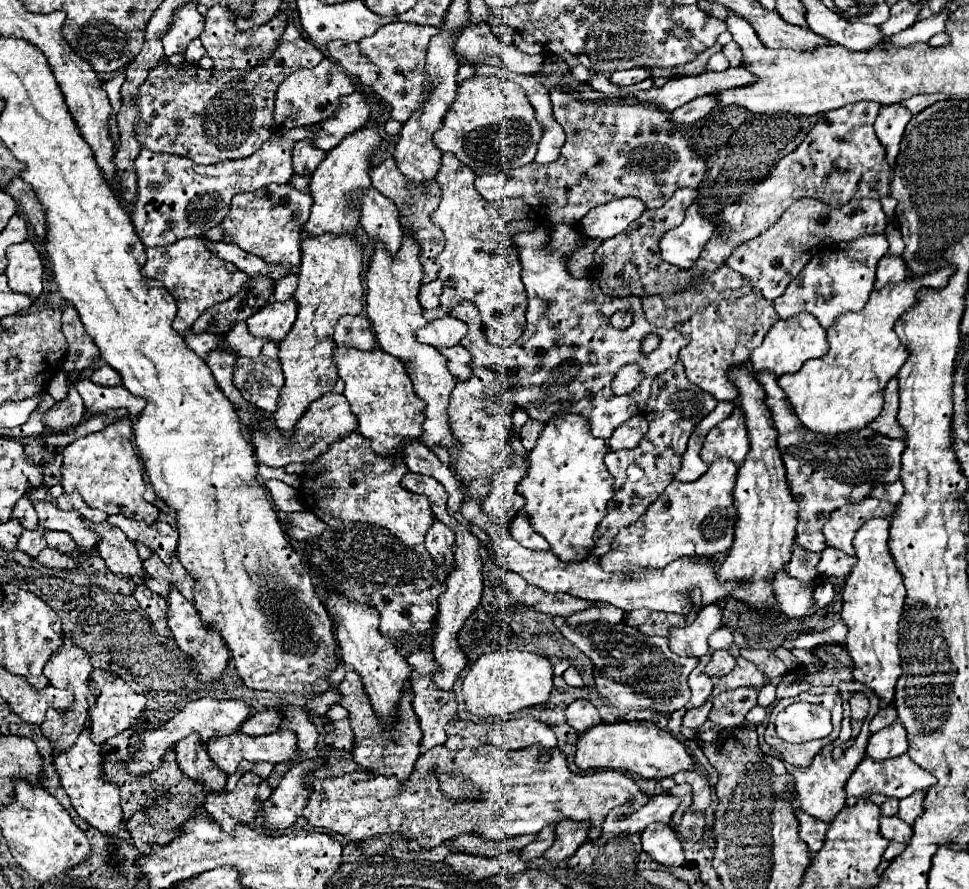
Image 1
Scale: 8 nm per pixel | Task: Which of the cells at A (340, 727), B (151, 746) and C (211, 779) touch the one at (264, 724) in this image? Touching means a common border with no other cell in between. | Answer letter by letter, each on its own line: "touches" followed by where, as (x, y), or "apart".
A: apart
B: touches (245, 719)
C: apart

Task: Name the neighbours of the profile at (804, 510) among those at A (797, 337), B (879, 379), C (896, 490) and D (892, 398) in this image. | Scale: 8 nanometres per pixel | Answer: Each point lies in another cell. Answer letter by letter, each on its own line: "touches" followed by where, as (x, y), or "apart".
A: touches (767, 370)
B: touches (804, 424)
C: touches (881, 485)
D: touches (883, 433)

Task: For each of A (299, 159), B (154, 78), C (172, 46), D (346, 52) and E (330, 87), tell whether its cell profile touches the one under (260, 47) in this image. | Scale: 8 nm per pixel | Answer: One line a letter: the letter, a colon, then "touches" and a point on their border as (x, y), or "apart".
A: apart
B: touches (259, 65)
C: touches (203, 26)
D: apart
E: apart

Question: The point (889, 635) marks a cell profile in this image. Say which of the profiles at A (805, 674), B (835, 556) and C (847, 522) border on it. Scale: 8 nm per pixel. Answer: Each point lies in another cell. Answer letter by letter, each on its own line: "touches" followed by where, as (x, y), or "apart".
A: touches (860, 681)
B: touches (852, 568)
C: touches (860, 528)

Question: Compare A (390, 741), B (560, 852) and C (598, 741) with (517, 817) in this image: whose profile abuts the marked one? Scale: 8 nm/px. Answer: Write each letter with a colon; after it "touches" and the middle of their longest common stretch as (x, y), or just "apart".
A: touches (392, 776)
B: touches (569, 820)
C: touches (613, 770)

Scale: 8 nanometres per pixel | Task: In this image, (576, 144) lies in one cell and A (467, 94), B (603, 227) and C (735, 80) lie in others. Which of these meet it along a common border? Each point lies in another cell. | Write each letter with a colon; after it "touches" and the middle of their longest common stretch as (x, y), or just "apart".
A: touches (504, 170)
B: touches (615, 199)
C: touches (648, 102)

